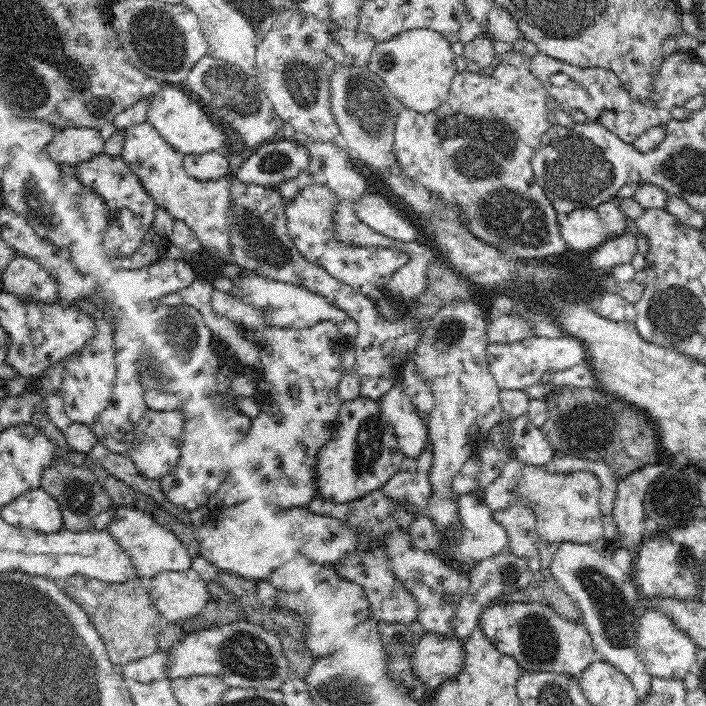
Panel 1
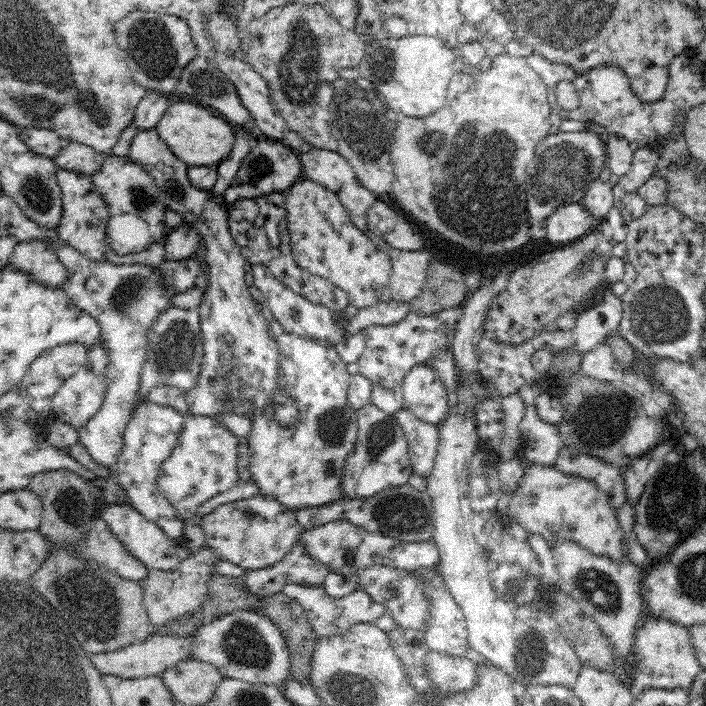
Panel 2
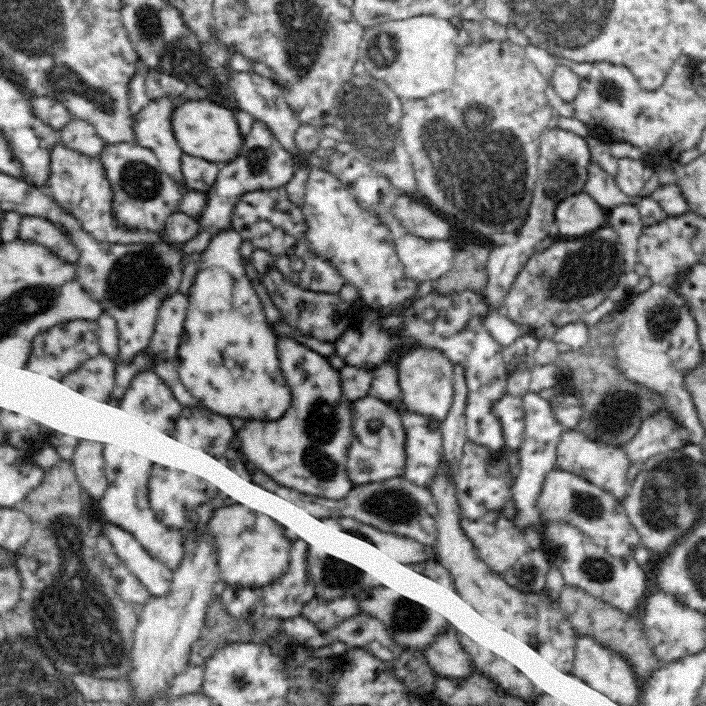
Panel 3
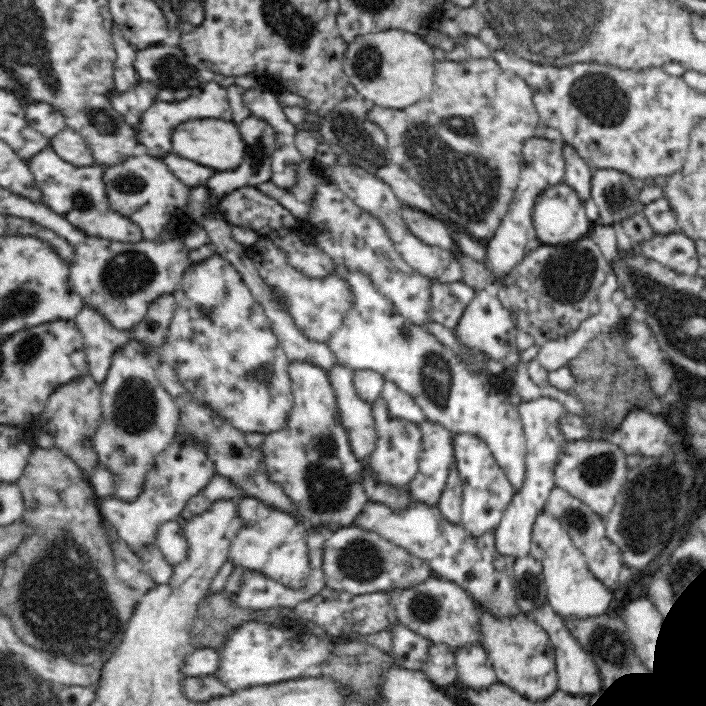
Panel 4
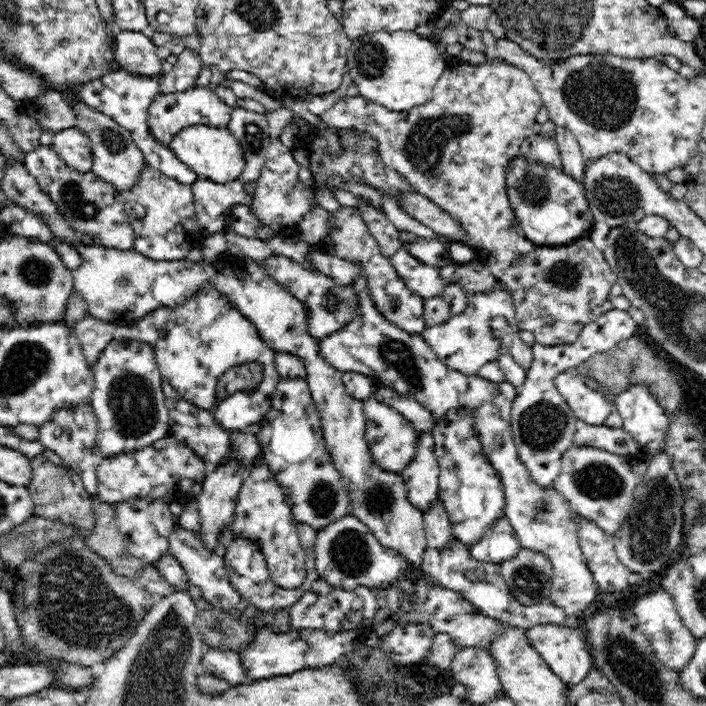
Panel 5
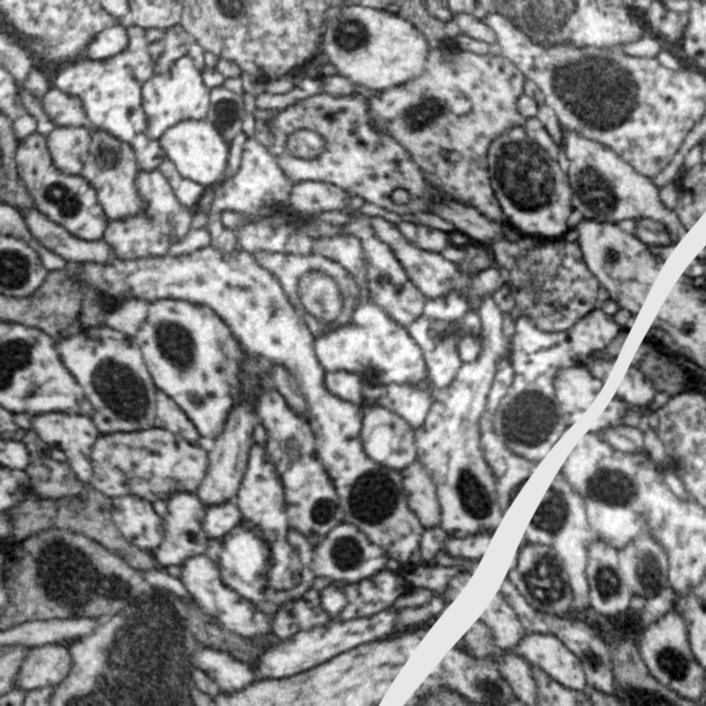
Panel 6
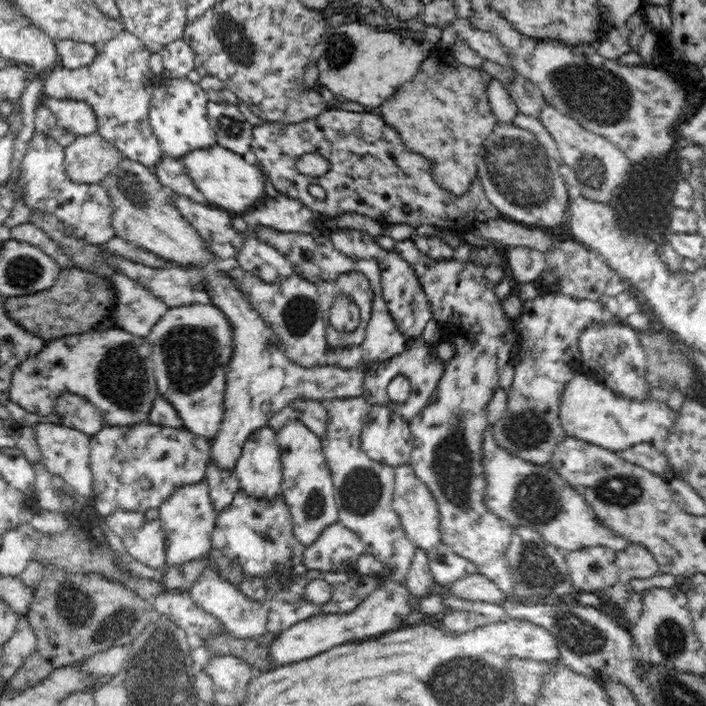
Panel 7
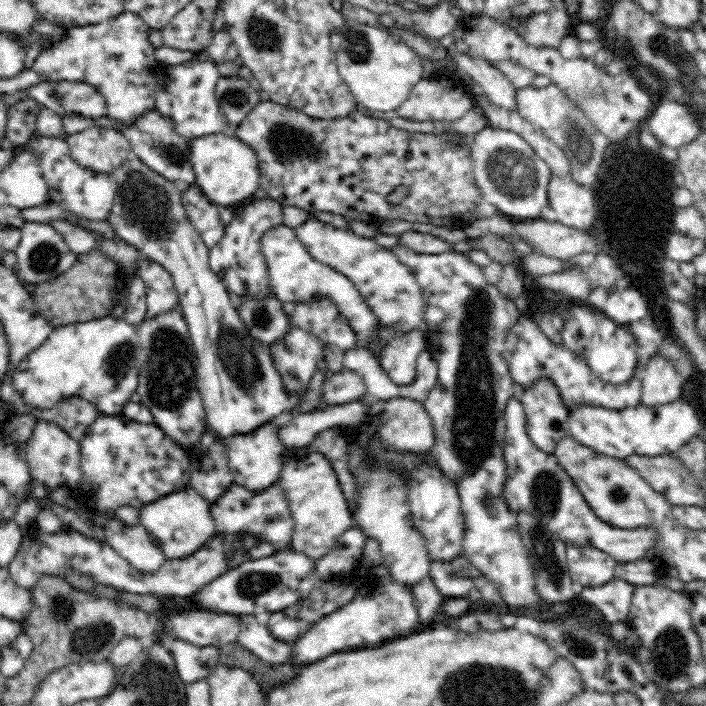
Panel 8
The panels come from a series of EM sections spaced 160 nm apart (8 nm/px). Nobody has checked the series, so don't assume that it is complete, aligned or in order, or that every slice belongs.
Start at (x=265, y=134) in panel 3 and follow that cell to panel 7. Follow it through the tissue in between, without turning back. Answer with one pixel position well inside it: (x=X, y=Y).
(x=233, y=130)

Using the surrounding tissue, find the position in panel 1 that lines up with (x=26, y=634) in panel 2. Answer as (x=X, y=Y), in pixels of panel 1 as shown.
(x=38, y=642)

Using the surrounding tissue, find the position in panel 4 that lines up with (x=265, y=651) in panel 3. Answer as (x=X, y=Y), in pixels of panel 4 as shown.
(x=274, y=633)

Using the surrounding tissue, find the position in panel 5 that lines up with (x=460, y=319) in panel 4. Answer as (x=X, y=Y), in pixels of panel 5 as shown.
(x=449, y=330)

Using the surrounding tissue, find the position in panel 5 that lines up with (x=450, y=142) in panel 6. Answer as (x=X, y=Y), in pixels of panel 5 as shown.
(x=453, y=157)

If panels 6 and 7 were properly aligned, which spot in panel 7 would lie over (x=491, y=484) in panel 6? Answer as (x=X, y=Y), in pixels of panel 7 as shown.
(x=489, y=492)

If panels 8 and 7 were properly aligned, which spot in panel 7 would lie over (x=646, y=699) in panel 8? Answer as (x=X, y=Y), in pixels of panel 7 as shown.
(x=643, y=692)

